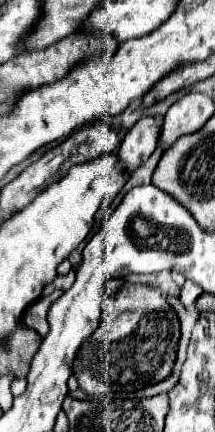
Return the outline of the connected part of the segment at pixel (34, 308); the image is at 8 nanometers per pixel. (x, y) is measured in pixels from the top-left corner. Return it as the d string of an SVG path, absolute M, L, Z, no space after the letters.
M53 291L51 295L47 295L47 297L35 301L35 303L25 311L25 315L23 315L25 325L31 327L31 329L35 329L41 337L45 337L47 331L49 331L47 311L49 311L49 307L51 307L51 305L53 305L61 295L63 295L63 291Z

